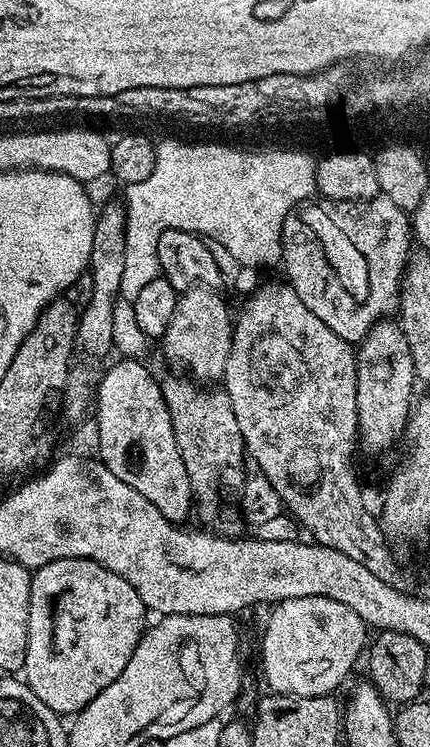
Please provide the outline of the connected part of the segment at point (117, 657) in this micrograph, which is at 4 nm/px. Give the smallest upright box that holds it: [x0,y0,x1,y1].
[22,558,146,714]

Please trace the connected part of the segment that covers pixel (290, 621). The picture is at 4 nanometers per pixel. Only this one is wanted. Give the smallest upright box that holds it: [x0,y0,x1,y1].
[260,596,370,696]

